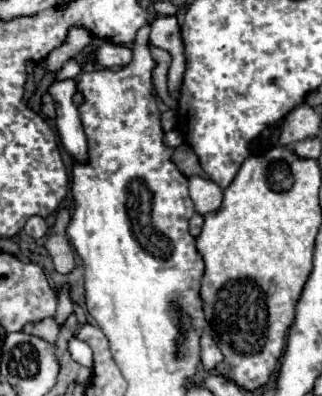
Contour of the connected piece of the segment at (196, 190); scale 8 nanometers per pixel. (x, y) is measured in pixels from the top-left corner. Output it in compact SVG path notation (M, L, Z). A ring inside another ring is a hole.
M194 175L188 179L188 185L190 185L190 199L196 205L196 213L206 215L206 213L216 211L220 207L222 189L218 185L214 185L214 181Z

